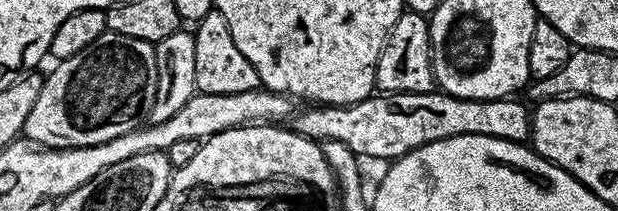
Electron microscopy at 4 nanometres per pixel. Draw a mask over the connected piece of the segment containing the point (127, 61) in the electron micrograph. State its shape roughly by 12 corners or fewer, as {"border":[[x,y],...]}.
{"border":[[108,32],[44,77],[26,141],[105,144],[150,119],[152,43]]}

